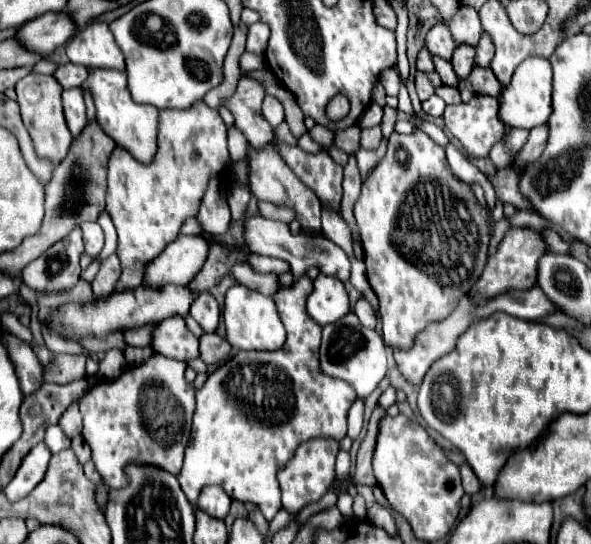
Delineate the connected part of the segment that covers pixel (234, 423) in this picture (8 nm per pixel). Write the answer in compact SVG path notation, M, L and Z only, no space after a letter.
M298 281L296 285L282 287L276 291L274 301L280 318L287 332L287 342L284 349L278 351L238 351L232 359L228 359L222 367L208 375L206 385L196 391L196 411L194 411L194 437L186 447L184 467L178 475L184 495L188 501L196 503L200 489L206 485L222 487L228 497L236 501L250 501L260 507L266 521L272 521L280 503L280 487L276 481L278 467L284 465L302 441L312 437L334 437L340 441L346 435L346 417L348 409L356 399L356 391L346 381L324 377L318 369L318 347L322 327L312 321L306 313L306 299L312 293L310 281Z

